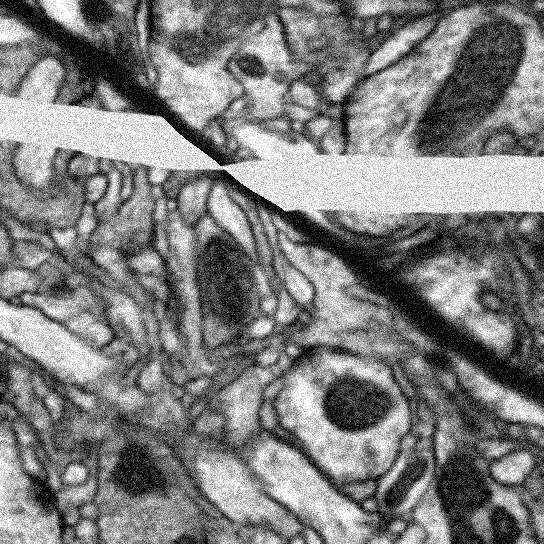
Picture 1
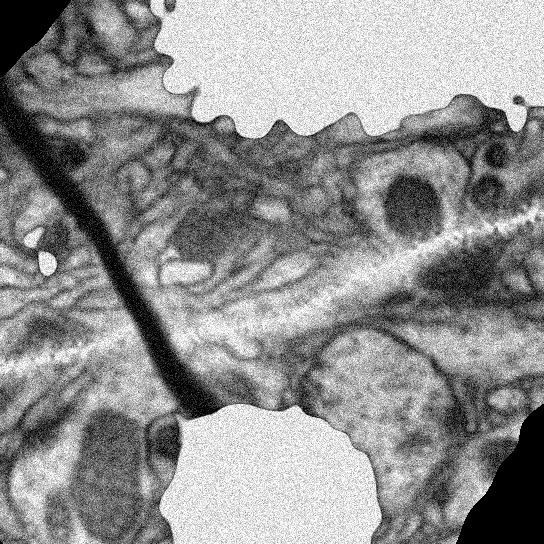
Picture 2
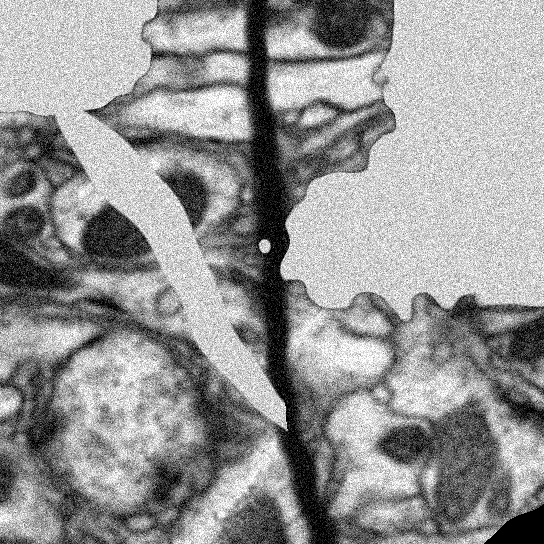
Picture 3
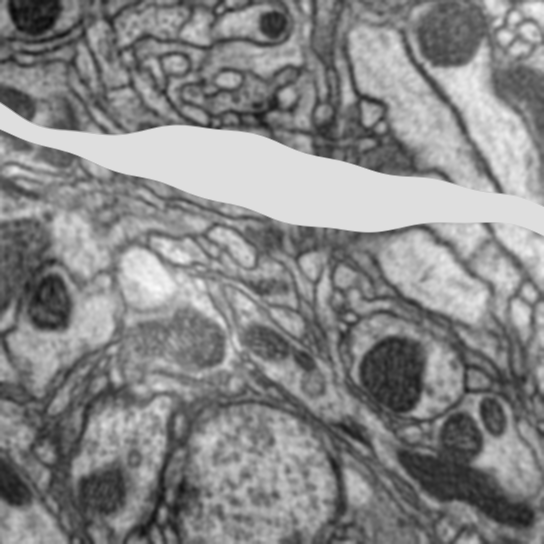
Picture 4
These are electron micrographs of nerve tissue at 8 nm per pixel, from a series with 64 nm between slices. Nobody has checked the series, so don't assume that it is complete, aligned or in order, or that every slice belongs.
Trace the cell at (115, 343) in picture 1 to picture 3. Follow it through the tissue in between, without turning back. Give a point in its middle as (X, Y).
(340, 149)

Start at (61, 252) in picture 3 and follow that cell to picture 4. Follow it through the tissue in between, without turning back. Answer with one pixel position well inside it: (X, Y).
(410, 433)

